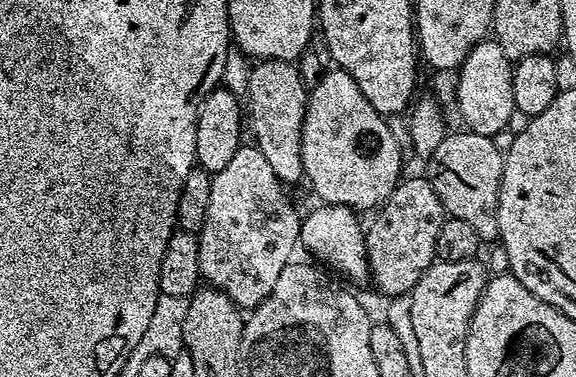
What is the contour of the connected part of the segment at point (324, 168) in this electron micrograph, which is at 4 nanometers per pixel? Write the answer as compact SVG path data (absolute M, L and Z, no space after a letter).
M324 70L322 78L313 84L307 97L305 121L301 129L303 173L306 182L311 182L319 201L345 205L357 213L371 213L383 206L395 186L401 182L405 151L391 132L391 123L370 104L358 88L357 81L343 70L332 70Z

